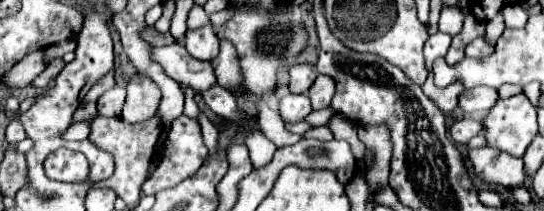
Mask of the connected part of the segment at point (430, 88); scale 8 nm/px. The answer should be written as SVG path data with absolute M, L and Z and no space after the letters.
M432 71L428 72L425 85L423 85L423 91L431 97L431 101L433 101L435 105L439 105L439 109L441 109L443 113L451 113L451 111L457 109L459 93L461 93L463 89L465 89L465 87L463 87L461 81L455 81L455 83L451 83L451 85L445 87L445 89L437 89L434 84L434 75Z

